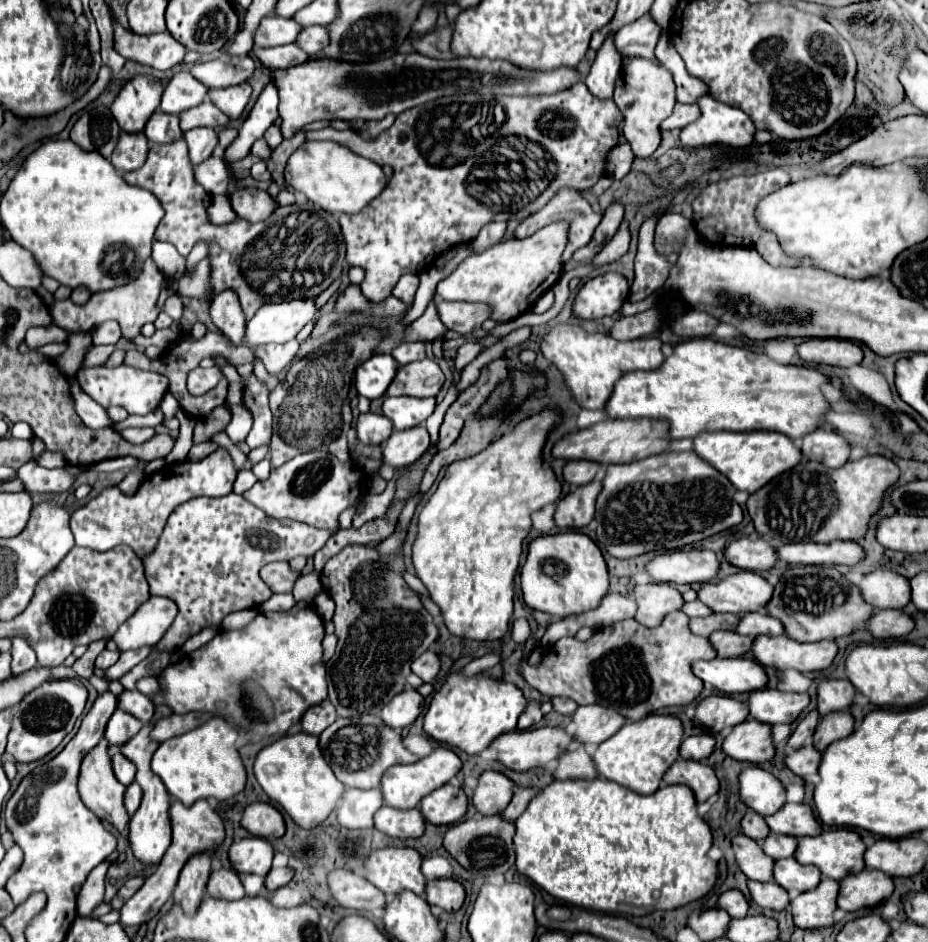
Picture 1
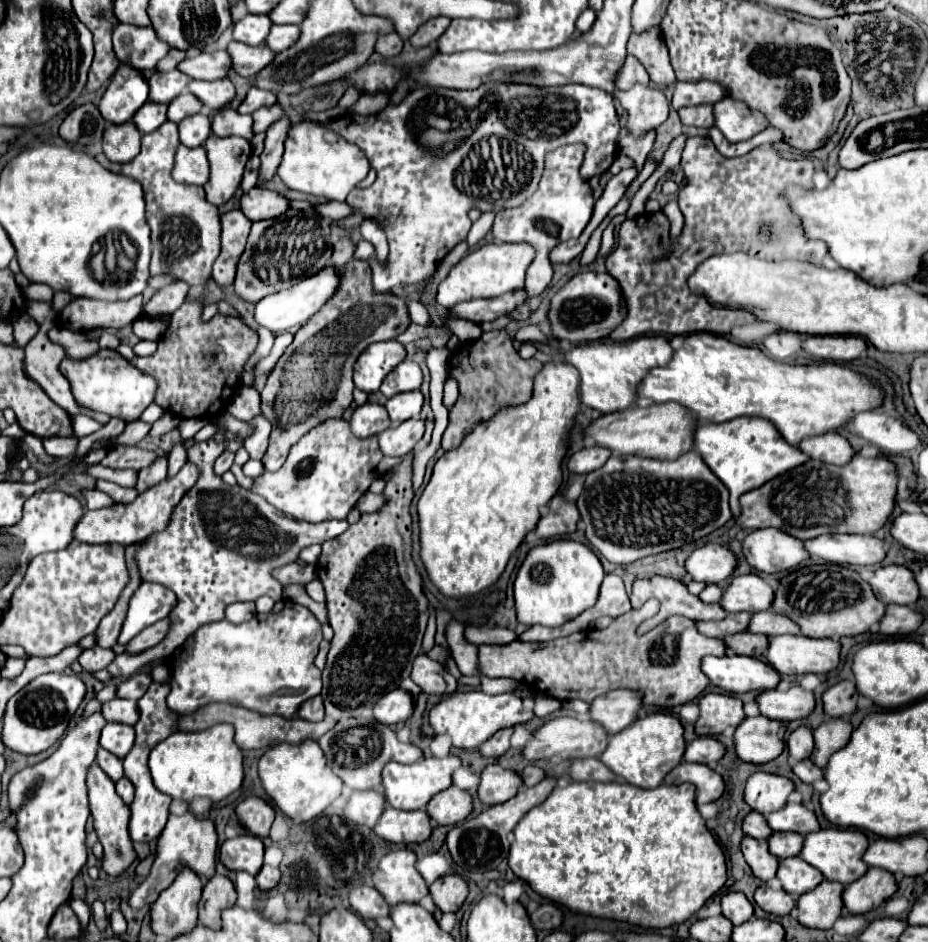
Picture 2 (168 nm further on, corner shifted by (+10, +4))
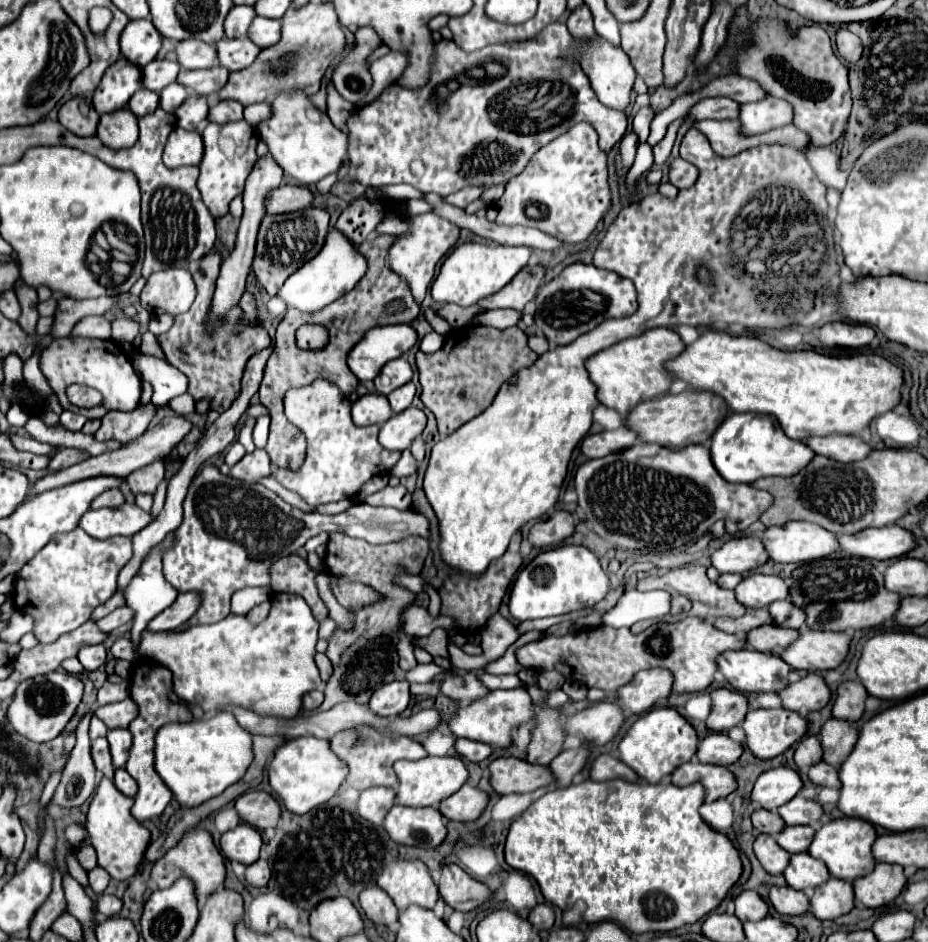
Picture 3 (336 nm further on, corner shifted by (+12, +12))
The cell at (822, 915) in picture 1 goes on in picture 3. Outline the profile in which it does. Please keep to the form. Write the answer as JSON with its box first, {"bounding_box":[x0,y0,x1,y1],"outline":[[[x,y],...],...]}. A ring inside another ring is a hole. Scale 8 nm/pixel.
{"bounding_box":[810,877,854,919],"outline":[[[830,877],[824,885],[814,889],[810,897],[810,913],[820,919],[838,919],[844,913],[850,913],[854,907],[854,891],[852,883],[844,879]]]}

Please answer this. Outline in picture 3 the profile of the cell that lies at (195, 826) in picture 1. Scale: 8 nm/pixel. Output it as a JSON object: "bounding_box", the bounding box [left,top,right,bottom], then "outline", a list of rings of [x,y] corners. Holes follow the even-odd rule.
{"bounding_box":[150,827,226,897],"outline":[[[198,827],[190,829],[184,833],[184,837],[166,851],[164,857],[160,857],[150,873],[150,881],[156,883],[158,889],[166,889],[170,887],[178,877],[188,877],[194,881],[196,887],[196,895],[208,897],[210,893],[214,893],[216,889],[220,889],[224,885],[224,877],[226,877],[226,867],[224,867],[224,857],[222,853],[216,849],[212,835],[208,831],[200,831]]]}

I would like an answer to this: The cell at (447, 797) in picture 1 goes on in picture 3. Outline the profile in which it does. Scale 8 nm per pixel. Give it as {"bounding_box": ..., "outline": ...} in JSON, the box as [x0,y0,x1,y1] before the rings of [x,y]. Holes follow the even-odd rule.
{"bounding_box":[440,785,488,821],"outline":[[[462,785],[452,797],[440,803],[440,813],[452,821],[474,821],[488,803],[488,795],[476,787]]]}

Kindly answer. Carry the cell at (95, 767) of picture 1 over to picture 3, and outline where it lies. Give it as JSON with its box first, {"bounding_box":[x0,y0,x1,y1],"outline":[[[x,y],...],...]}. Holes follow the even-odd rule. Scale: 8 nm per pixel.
{"bounding_box":[86,777,150,881],"outline":[[[102,777],[90,809],[88,809],[88,819],[86,819],[86,829],[92,837],[92,847],[98,853],[98,865],[110,873],[110,877],[118,881],[130,879],[138,871],[138,863],[144,857],[144,851],[150,841],[150,831],[142,825],[136,823],[136,819],[130,815],[130,809],[134,805],[134,799],[126,797],[120,793],[114,785],[114,781]]]}

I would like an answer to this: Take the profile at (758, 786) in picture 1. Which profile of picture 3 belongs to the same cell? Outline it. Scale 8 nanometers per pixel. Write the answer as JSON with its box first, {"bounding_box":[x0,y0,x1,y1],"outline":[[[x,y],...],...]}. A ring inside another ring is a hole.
{"bounding_box":[752,767,802,811],"outline":[[[774,767],[764,771],[752,789],[752,805],[754,809],[768,809],[768,811],[776,811],[780,805],[784,805],[786,801],[790,801],[802,787],[802,779],[800,775],[790,769],[790,767]]]}

